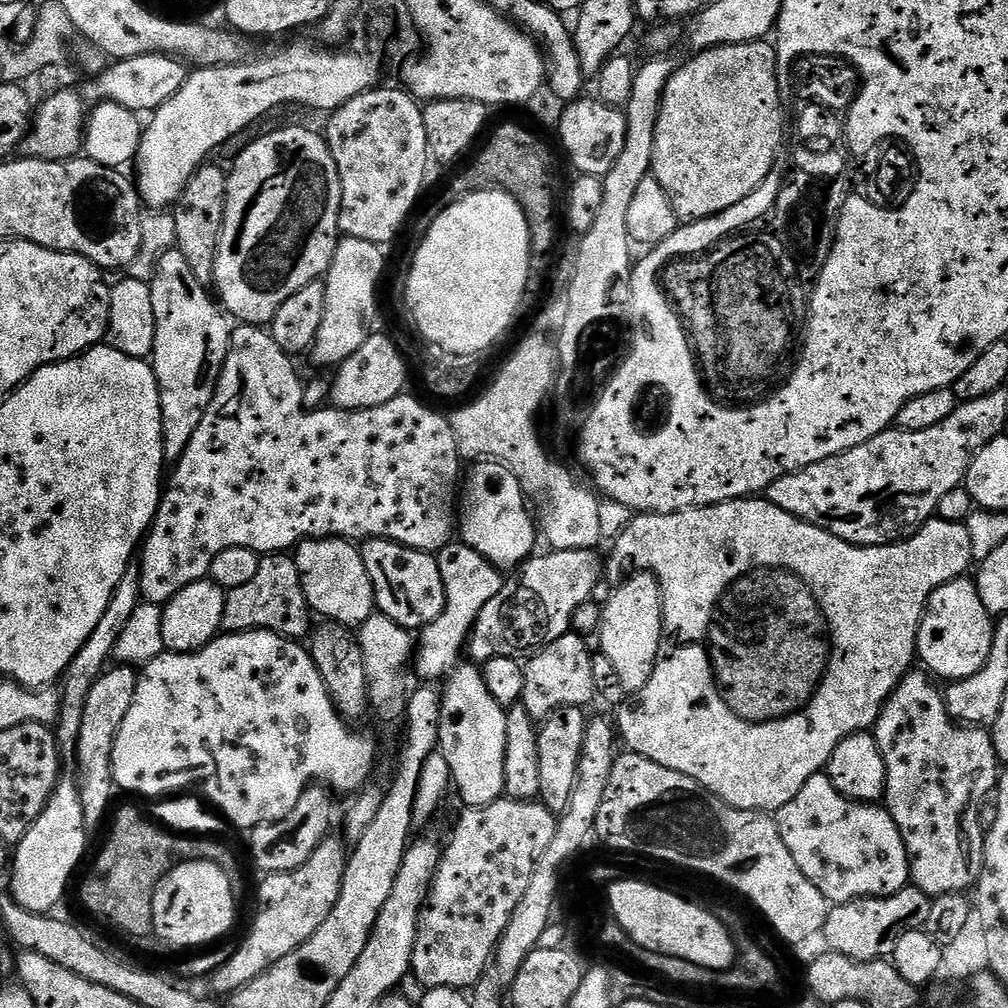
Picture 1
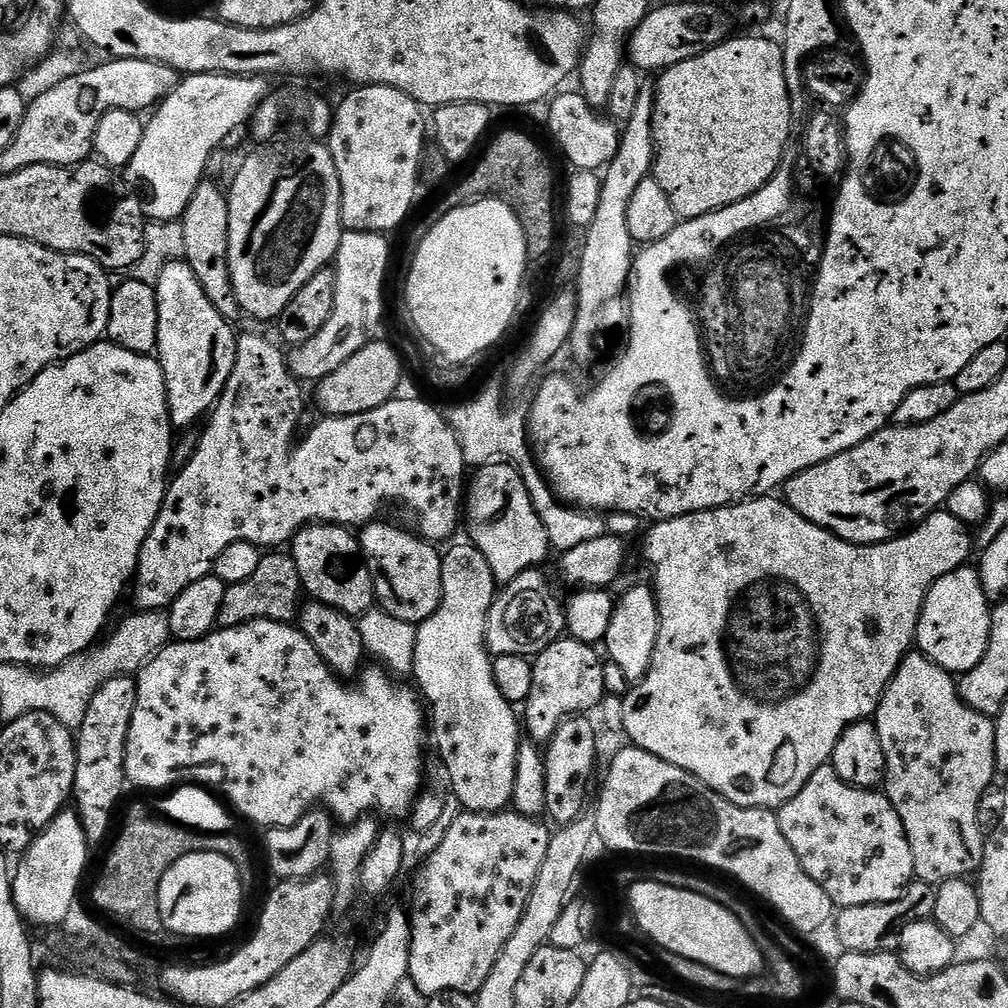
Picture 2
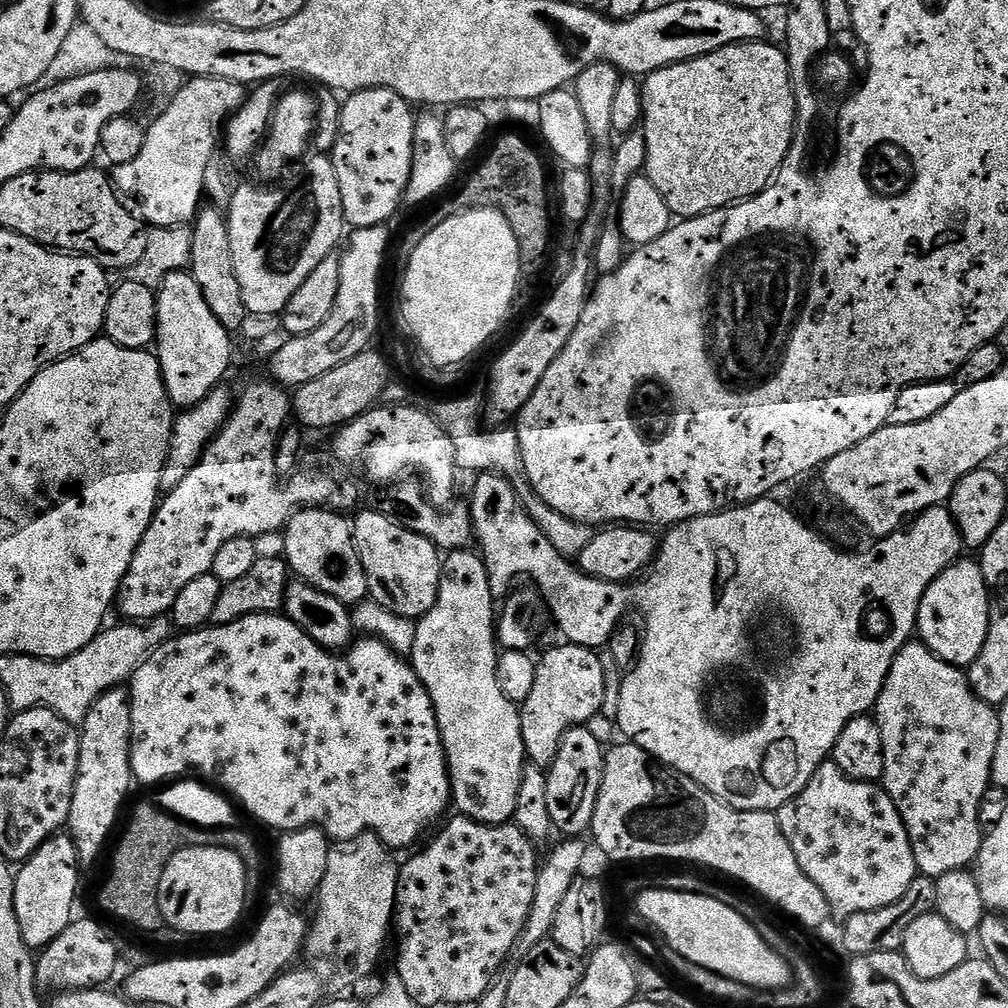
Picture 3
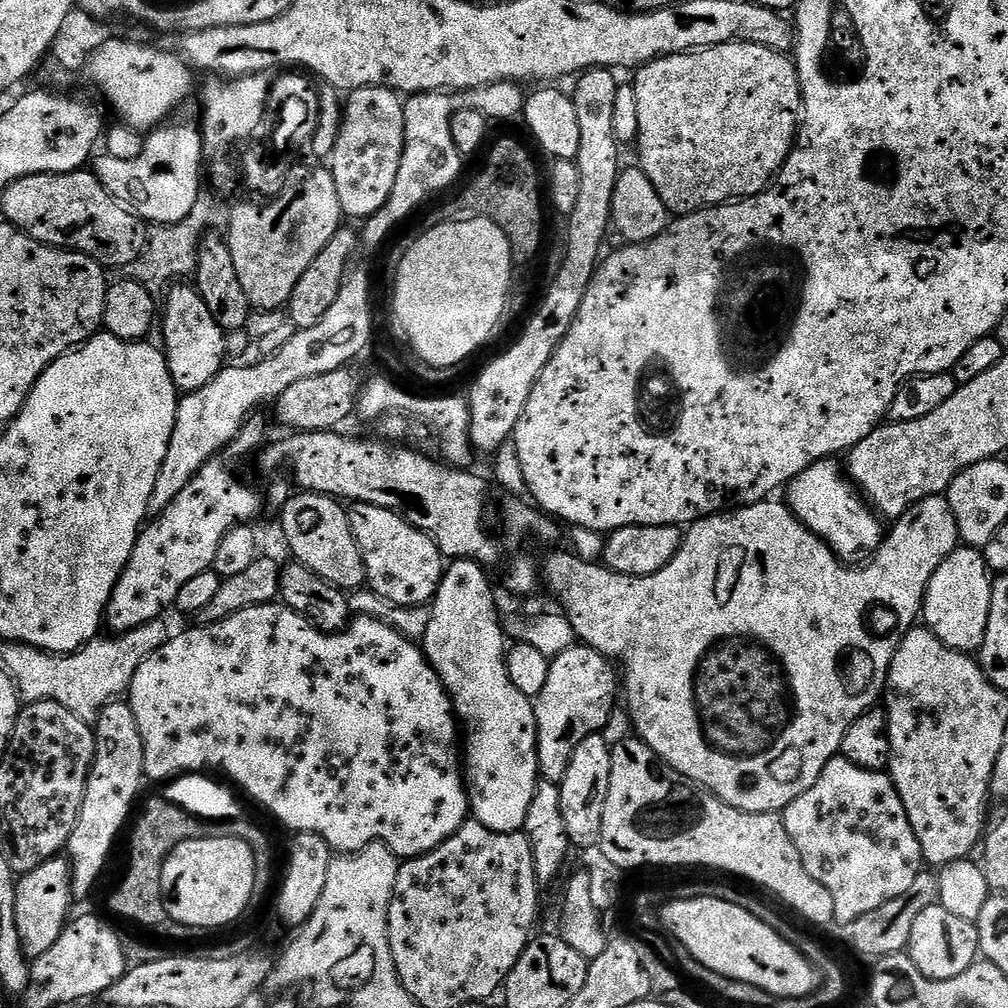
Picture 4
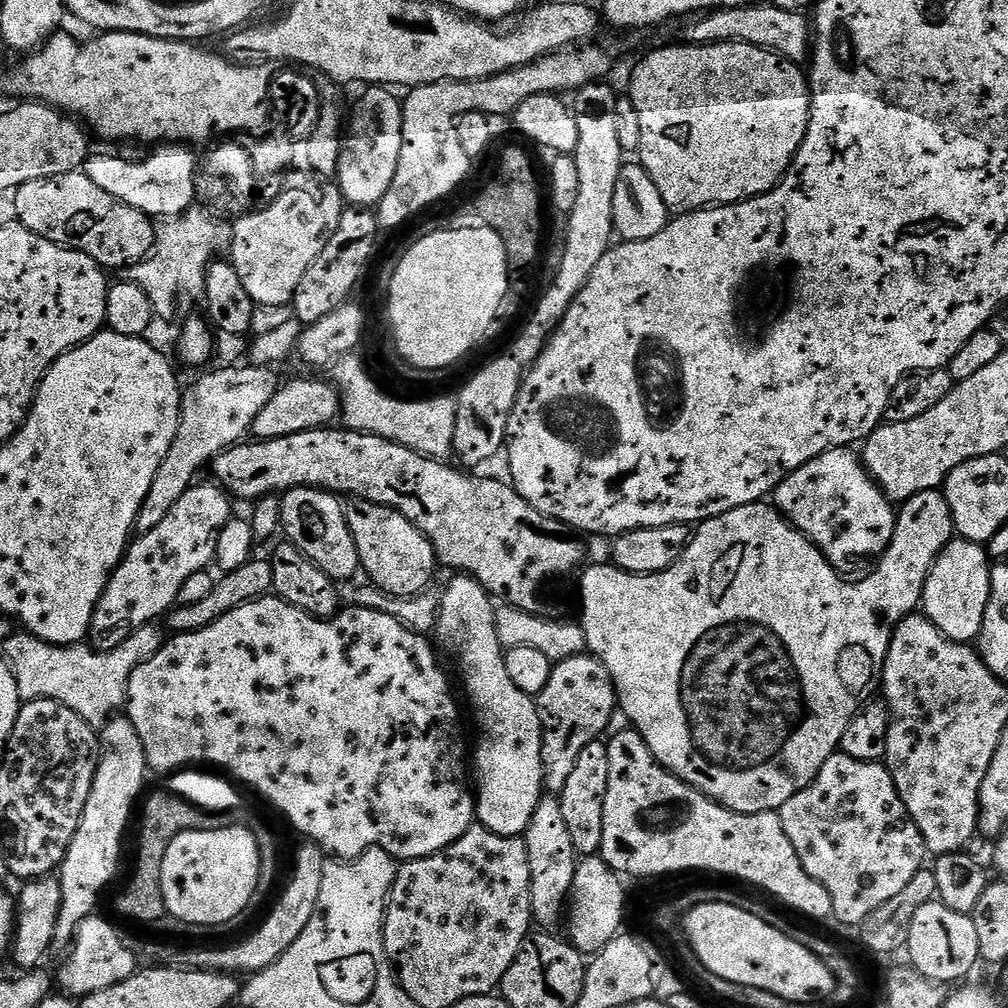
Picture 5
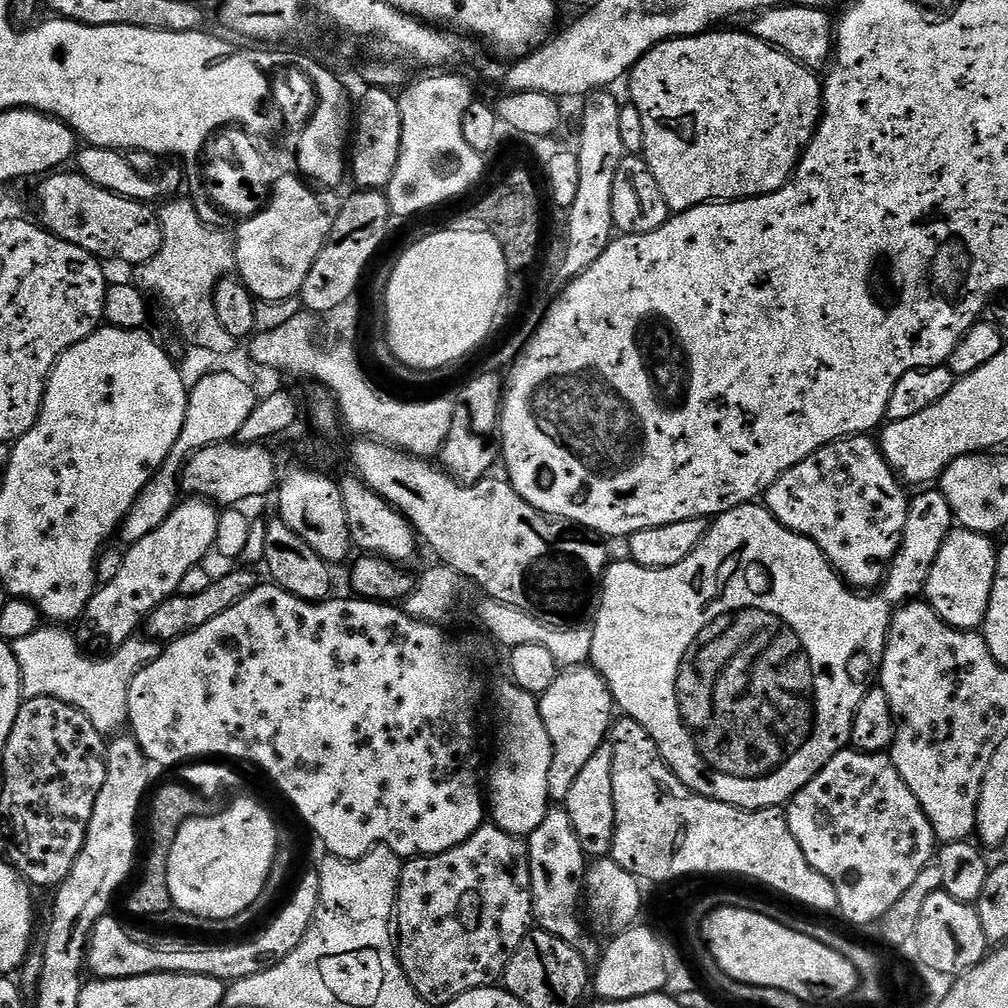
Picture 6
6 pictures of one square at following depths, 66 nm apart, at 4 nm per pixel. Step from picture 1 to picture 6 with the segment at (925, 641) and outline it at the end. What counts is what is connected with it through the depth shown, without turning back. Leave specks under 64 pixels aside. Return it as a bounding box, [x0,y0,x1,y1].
[923,527,998,630]

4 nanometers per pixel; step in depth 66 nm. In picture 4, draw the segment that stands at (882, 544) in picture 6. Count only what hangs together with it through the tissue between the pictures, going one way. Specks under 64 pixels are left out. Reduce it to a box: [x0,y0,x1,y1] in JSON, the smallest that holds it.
[786,458,886,562]

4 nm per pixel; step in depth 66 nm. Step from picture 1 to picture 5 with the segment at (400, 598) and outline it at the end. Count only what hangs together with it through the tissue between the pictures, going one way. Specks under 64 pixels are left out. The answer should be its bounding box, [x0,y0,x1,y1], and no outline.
[346,499,438,596]

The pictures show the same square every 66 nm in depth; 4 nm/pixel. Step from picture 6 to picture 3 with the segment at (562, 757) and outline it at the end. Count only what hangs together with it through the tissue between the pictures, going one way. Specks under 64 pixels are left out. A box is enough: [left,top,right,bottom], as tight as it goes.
[519,642,608,769]

